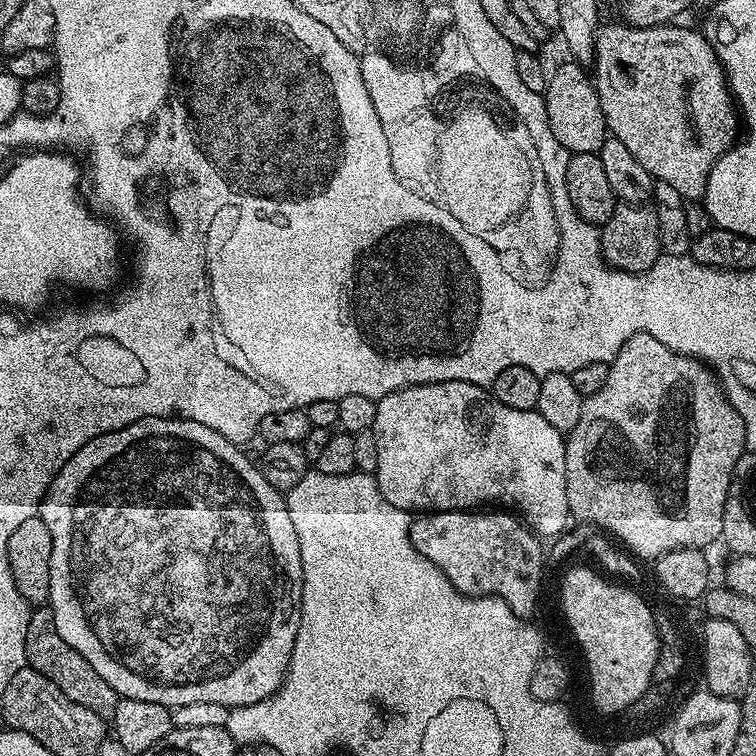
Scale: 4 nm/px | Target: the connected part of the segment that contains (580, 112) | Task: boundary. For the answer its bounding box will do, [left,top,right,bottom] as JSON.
[542,58,610,153]

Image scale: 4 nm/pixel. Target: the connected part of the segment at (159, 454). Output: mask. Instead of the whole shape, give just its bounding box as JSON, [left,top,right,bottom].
[38,418,304,710]

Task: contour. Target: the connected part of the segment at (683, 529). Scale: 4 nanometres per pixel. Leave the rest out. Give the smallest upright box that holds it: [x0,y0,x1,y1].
[564,332,746,562]

